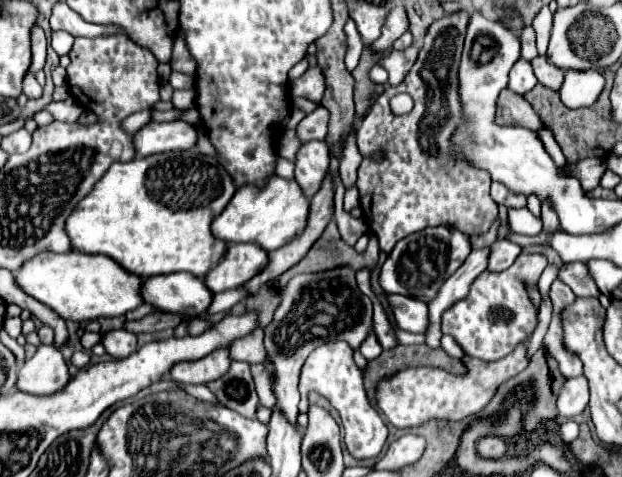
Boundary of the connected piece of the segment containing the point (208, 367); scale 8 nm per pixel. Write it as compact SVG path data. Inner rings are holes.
M219 350L217 354L209 354L209 358L201 358L201 362L181 362L181 366L173 366L171 378L183 386L187 384L207 386L209 382L227 374L229 366L231 366L229 352Z

